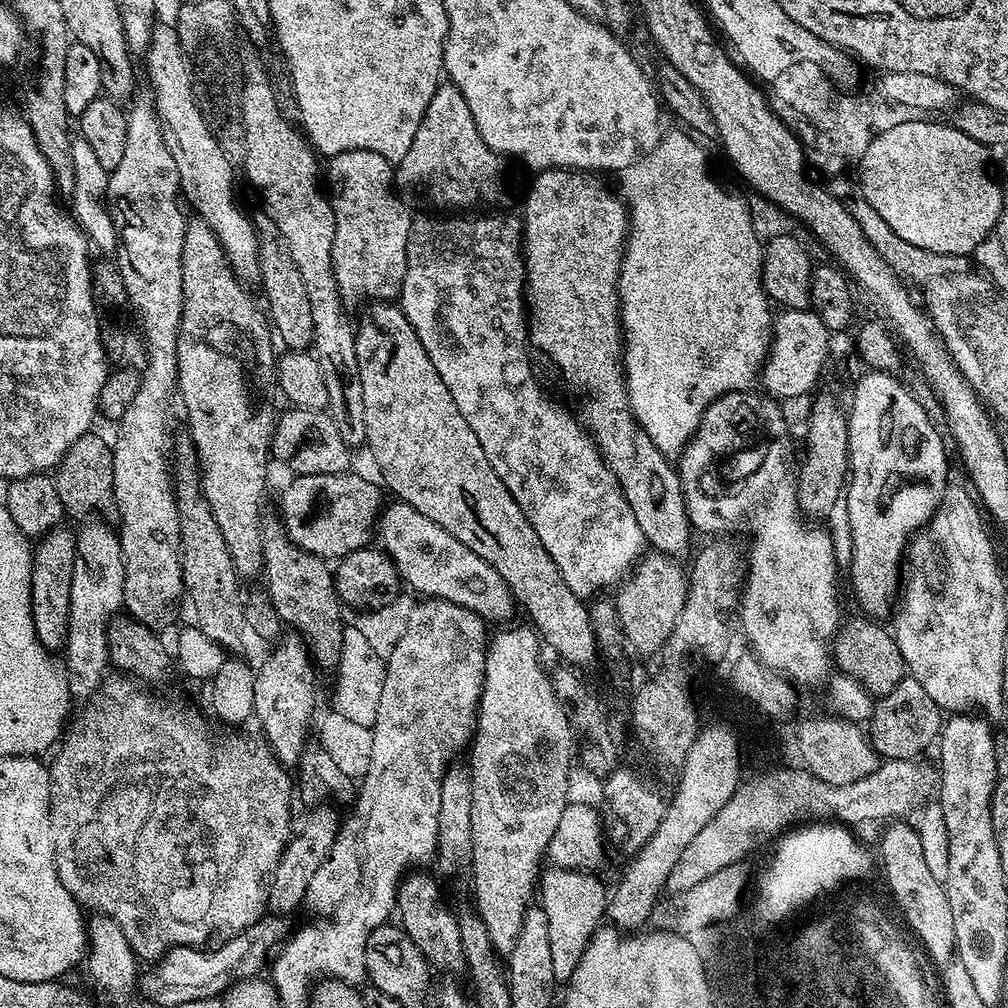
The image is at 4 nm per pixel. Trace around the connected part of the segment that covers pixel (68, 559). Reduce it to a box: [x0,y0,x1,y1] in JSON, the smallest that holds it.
[32,526,76,650]

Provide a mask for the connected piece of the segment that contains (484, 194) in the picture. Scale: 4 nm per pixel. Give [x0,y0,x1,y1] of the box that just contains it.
[394,82,505,210]

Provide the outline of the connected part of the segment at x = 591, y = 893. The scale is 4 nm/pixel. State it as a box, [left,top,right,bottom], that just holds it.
[538,866,608,984]

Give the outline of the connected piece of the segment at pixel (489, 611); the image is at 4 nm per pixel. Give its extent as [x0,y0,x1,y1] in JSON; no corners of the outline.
[378,502,518,621]

